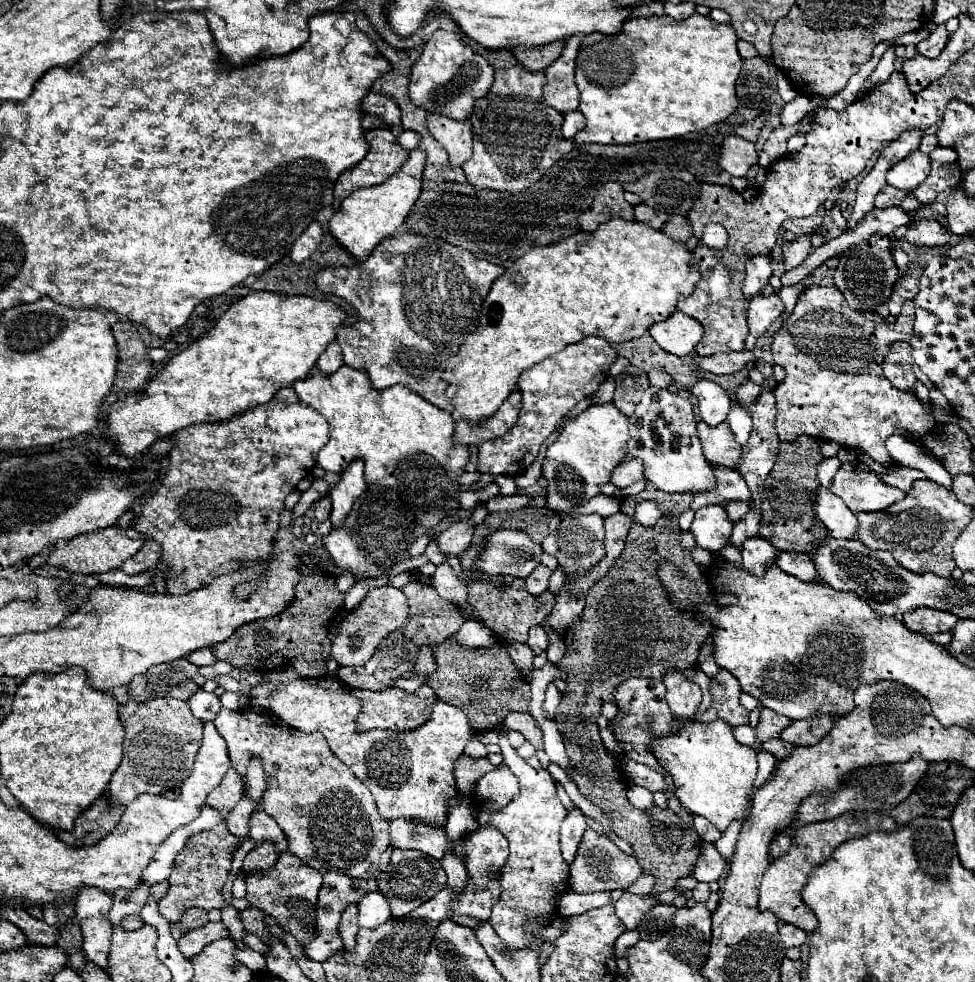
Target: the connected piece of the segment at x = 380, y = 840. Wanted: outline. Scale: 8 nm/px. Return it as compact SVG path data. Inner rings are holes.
M221 707L221 711L217 713L217 717L215 717L213 723L215 723L215 727L219 729L219 733L225 737L227 747L229 747L231 765L233 765L233 769L235 769L237 773L243 775L243 783L245 783L245 773L247 773L247 769L249 769L249 761L255 759L255 757L261 759L263 771L265 771L265 775L267 775L267 789L263 791L263 795L261 795L261 799L259 799L259 805L261 805L263 811L269 813L269 815L279 823L279 827L285 831L285 837L287 837L287 841L289 841L289 851L291 851L293 855L297 855L297 857L299 857L303 863L307 863L309 867L315 867L315 869L323 875L323 887L321 887L321 891L319 891L319 903L317 903L317 927L319 927L319 935L313 939L313 943L305 945L303 949L305 949L305 953L307 953L309 959L313 959L313 961L325 961L325 959L329 959L329 955L333 955L333 953L337 953L337 951L343 949L343 939L341 939L341 935L339 935L339 921L341 921L343 911L345 911L351 903L359 903L369 891L377 891L377 875L383 873L383 871L387 869L387 865L389 865L391 851L393 851L393 845L391 845L391 839L389 839L389 831L387 831L387 829L389 829L389 821L383 819L383 817L379 817L371 791L353 775L353 771L351 771L343 761L339 761L339 759L331 753L331 749L329 749L329 745L327 745L327 741L323 739L321 733L305 733L305 731L301 731L301 729L295 729L295 727L287 725L283 719L279 719L277 715L273 715L271 709L263 709L263 707L249 707L249 709L243 709L243 711L229 711L229 709Z

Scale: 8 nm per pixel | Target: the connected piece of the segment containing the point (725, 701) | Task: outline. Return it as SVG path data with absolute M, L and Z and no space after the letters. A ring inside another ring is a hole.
M721 669L711 679L711 695L713 695L713 705L705 711L701 719L703 723L721 719L731 727L749 725L749 711L739 703L739 695L741 695L739 681L729 671Z

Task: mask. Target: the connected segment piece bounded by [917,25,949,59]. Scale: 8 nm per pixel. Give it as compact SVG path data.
M937 25L937 29L927 39L917 43L917 51L919 51L919 55L929 55L933 59L933 55L937 55L937 51L941 51L941 47L945 47L947 39L949 39L949 33L947 33L945 25Z

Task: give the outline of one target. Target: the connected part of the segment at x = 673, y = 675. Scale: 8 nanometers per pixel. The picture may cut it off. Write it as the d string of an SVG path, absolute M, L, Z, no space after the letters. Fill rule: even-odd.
M671 671L663 677L667 687L667 705L677 719L693 719L697 707L701 705L701 689L697 683L685 679L679 671Z

